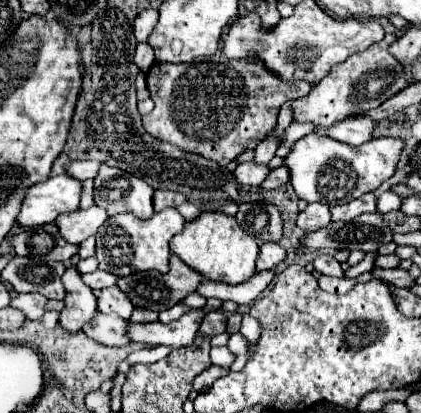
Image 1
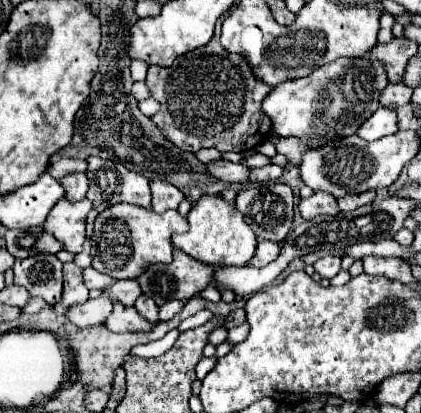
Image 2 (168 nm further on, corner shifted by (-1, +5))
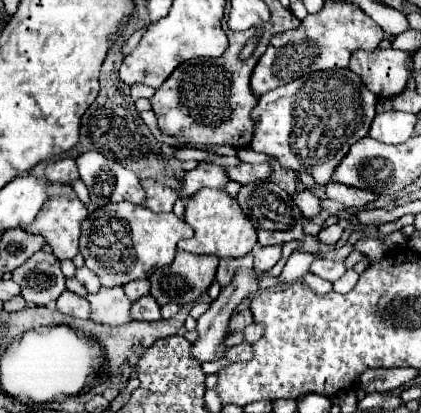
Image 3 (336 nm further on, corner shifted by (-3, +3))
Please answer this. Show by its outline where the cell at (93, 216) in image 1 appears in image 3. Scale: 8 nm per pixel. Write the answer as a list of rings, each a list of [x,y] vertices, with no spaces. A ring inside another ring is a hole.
[[[61,182],[49,184],[49,198],[45,200],[45,206],[37,214],[37,218],[31,224],[25,224],[23,230],[29,234],[39,234],[47,240],[57,260],[73,258],[79,252],[79,236],[81,236],[81,222],[87,218],[85,204],[77,198],[71,186],[65,186]]]

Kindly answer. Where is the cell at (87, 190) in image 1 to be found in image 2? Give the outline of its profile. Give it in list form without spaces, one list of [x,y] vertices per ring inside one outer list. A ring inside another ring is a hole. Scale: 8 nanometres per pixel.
[[[83,172],[69,174],[69,176],[61,178],[61,182],[63,182],[63,188],[67,190],[67,200],[79,202],[79,200],[85,198],[87,188],[89,188],[89,182],[87,182],[87,176]]]

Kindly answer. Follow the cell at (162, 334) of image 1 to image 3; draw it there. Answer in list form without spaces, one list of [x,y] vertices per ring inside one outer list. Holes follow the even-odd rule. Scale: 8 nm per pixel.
[[[121,286],[99,288],[99,292],[87,294],[87,302],[91,304],[91,318],[101,324],[117,326],[117,324],[125,324],[131,320],[129,316],[131,302],[125,296]]]

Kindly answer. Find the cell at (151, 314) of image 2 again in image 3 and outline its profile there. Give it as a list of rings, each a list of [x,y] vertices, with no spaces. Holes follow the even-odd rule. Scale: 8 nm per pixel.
[[[143,296],[141,300],[131,304],[131,318],[133,320],[161,320],[161,312],[159,312],[159,304],[155,302],[153,296]]]

